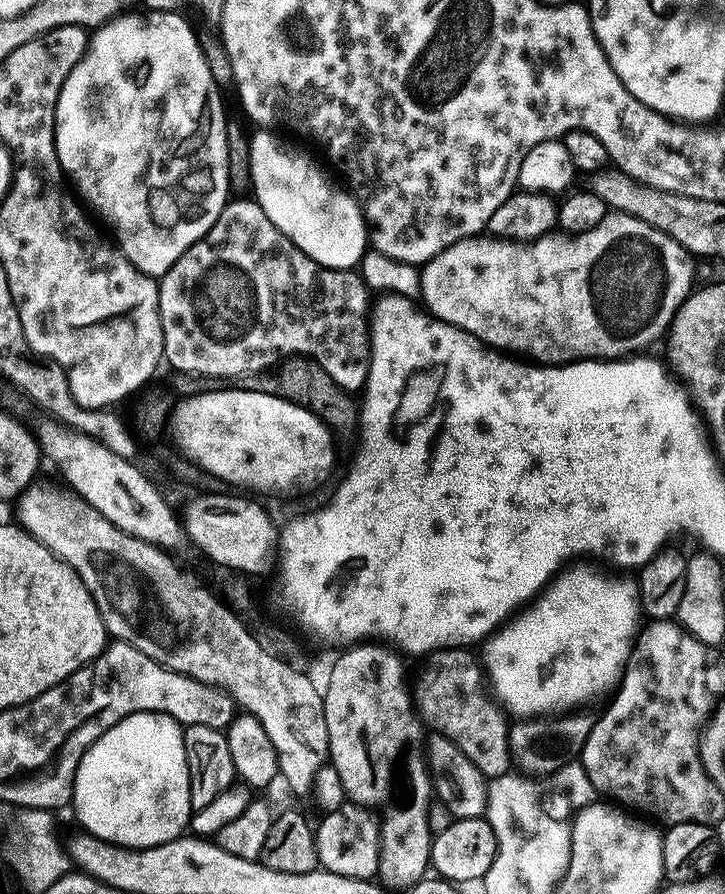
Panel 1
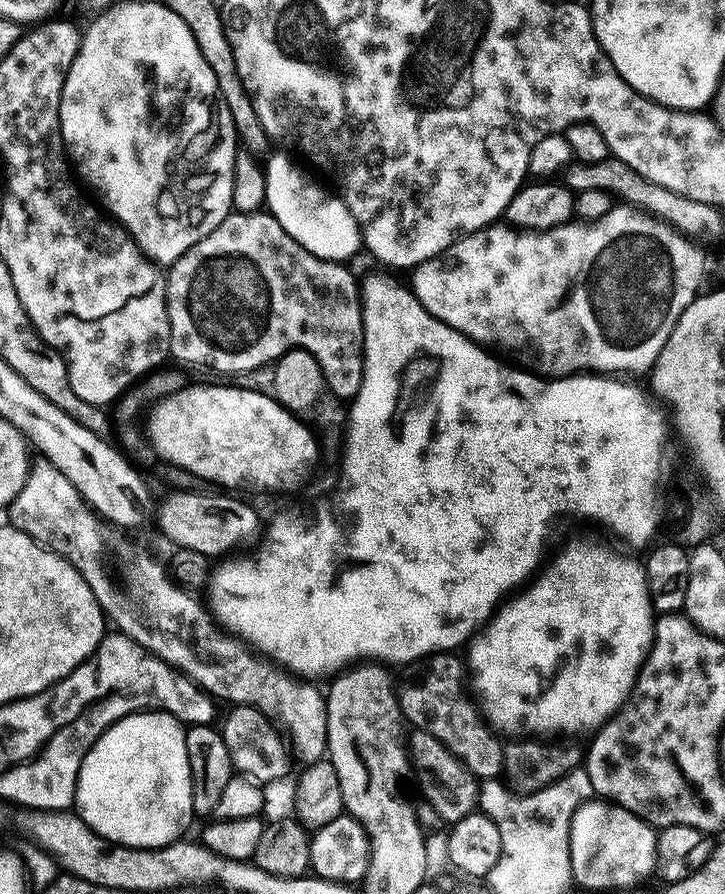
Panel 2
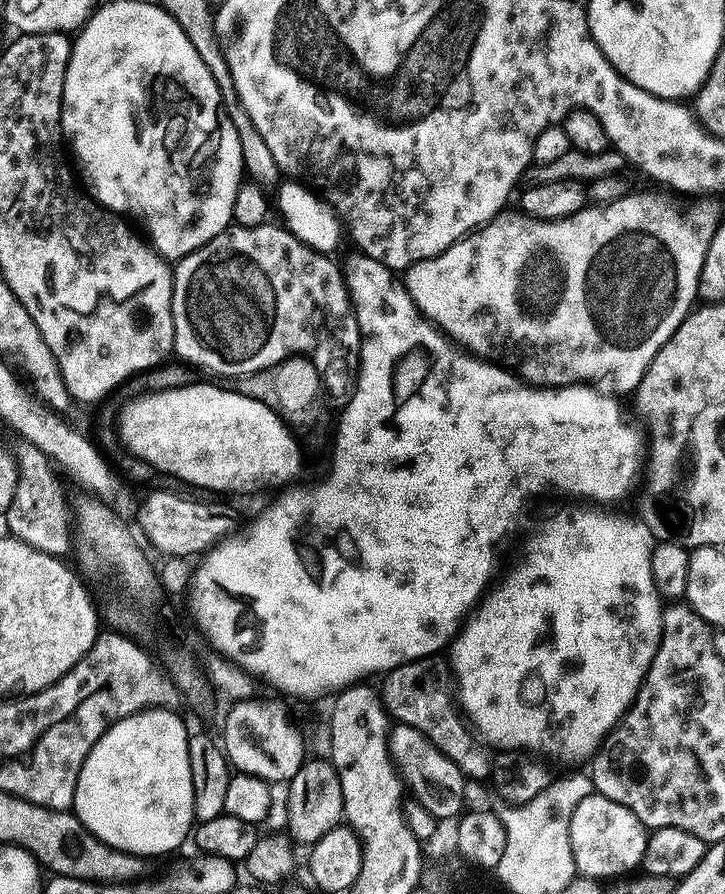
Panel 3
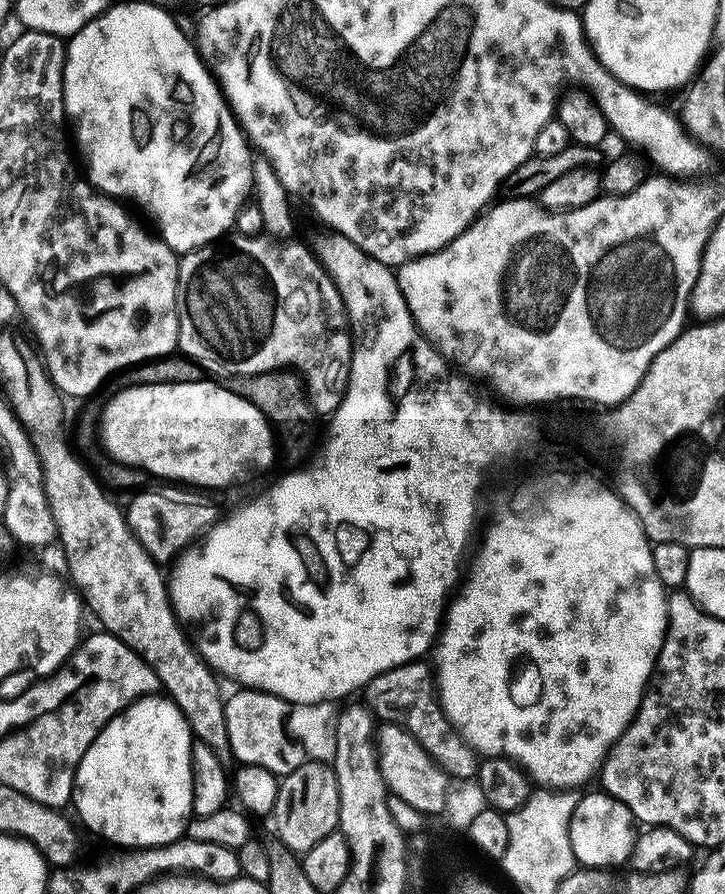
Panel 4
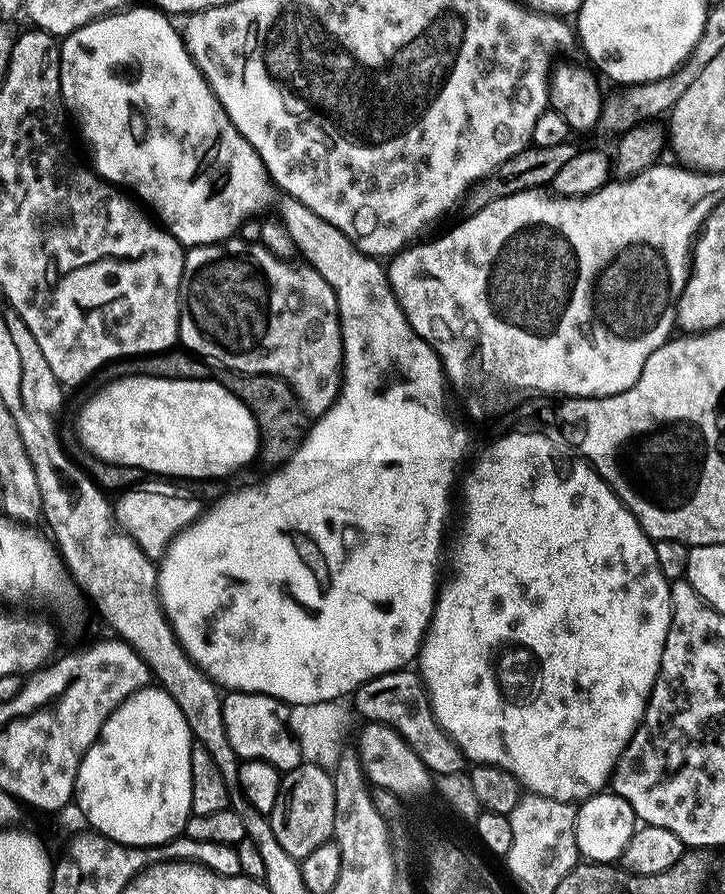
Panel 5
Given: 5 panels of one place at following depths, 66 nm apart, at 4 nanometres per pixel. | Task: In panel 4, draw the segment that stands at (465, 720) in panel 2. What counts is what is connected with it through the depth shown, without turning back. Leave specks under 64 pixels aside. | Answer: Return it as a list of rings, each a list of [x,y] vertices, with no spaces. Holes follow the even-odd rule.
[[[413,662],[403,664],[402,666],[394,666],[394,670],[386,670],[382,674],[378,674],[372,681],[364,685],[362,689],[362,703],[377,721],[385,724],[396,724],[409,732],[417,740],[418,744],[422,746],[430,759],[435,762],[437,767],[453,781],[470,780],[475,777],[478,767],[477,753],[472,751],[472,747],[460,737],[459,732],[446,718],[436,690],[434,672],[429,665],[427,668],[424,662]]]

